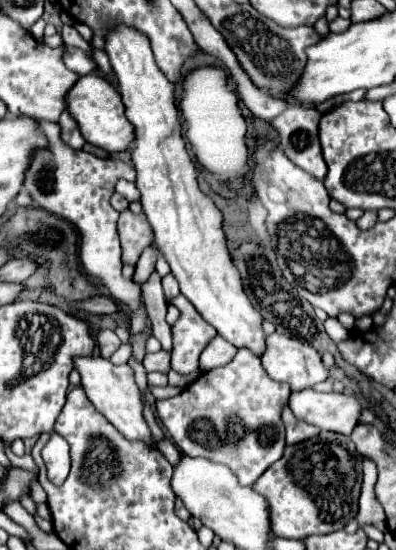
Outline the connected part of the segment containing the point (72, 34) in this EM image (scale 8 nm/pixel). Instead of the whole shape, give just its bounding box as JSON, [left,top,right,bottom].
[60,26,88,50]

